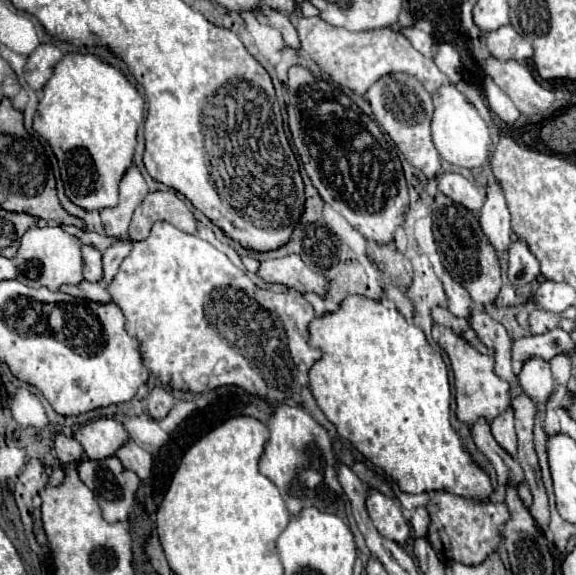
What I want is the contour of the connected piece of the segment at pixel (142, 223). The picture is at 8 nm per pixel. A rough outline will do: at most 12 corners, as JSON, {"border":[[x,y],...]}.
{"border":[[174,190],[152,192],[136,208],[130,238],[144,240],[166,220],[196,234],[194,214]]}

